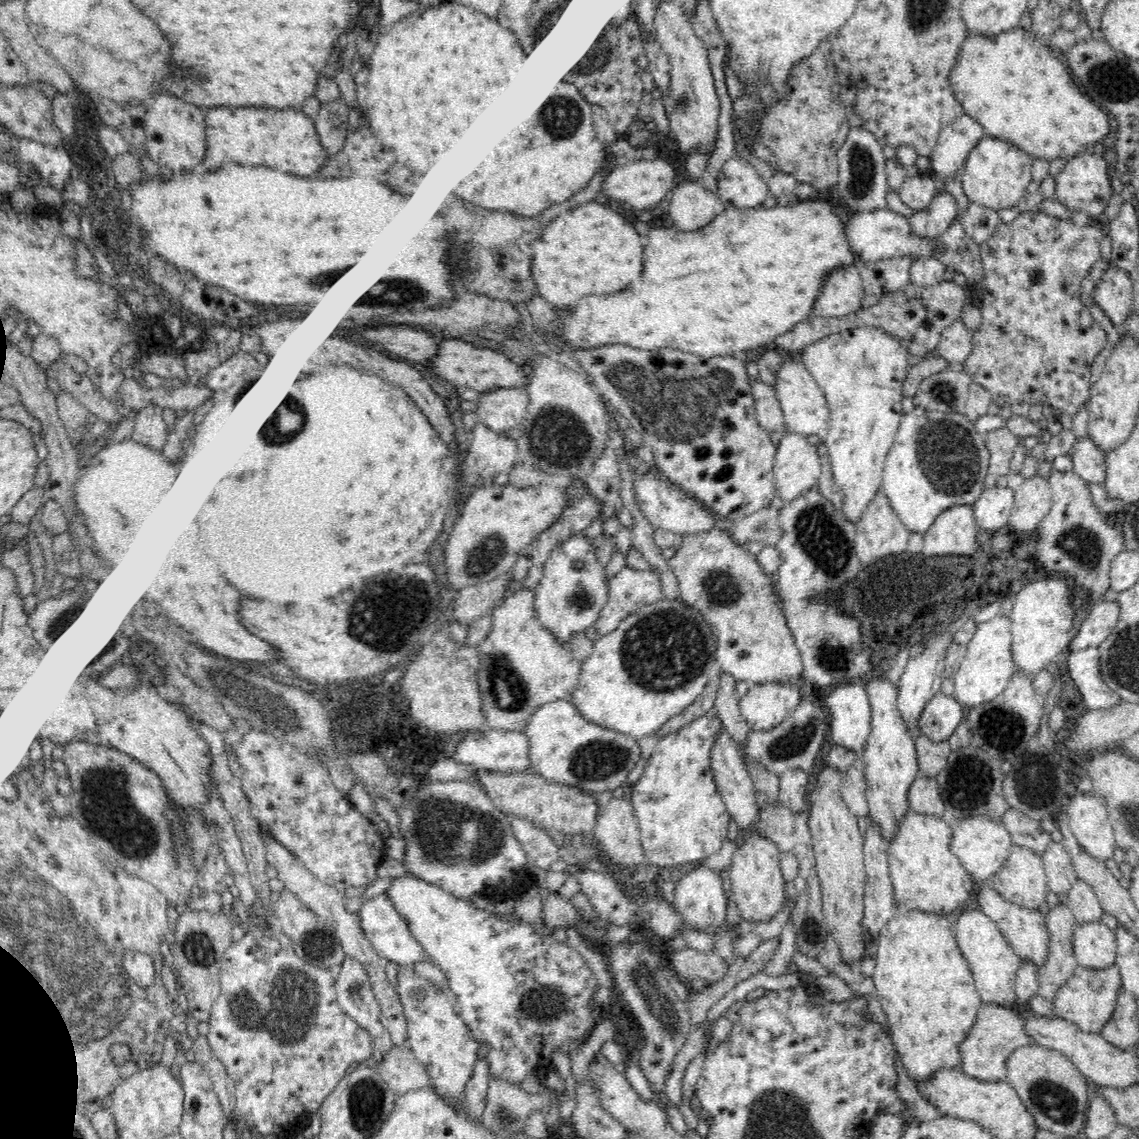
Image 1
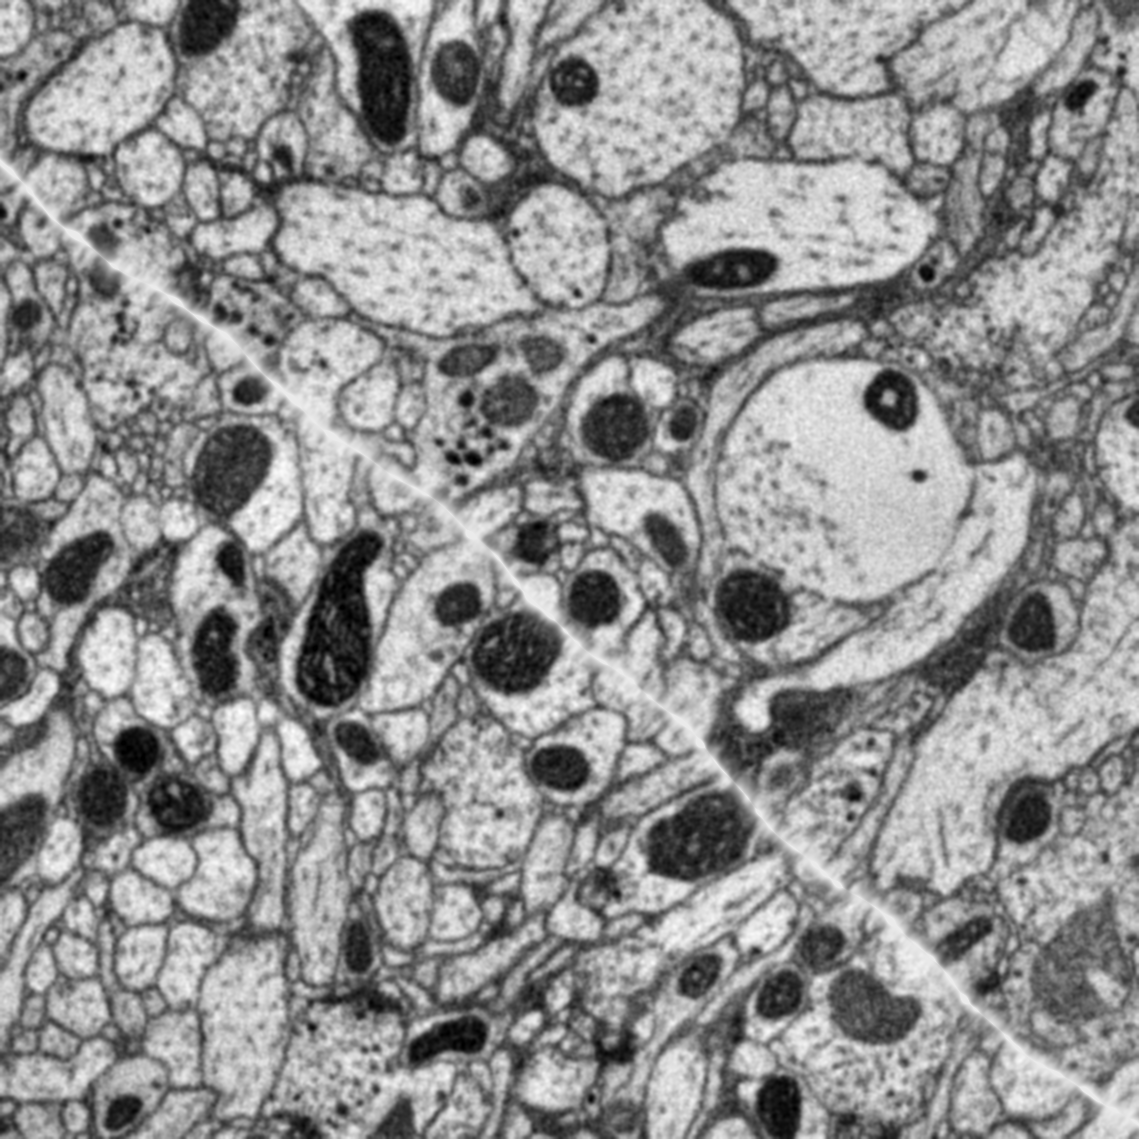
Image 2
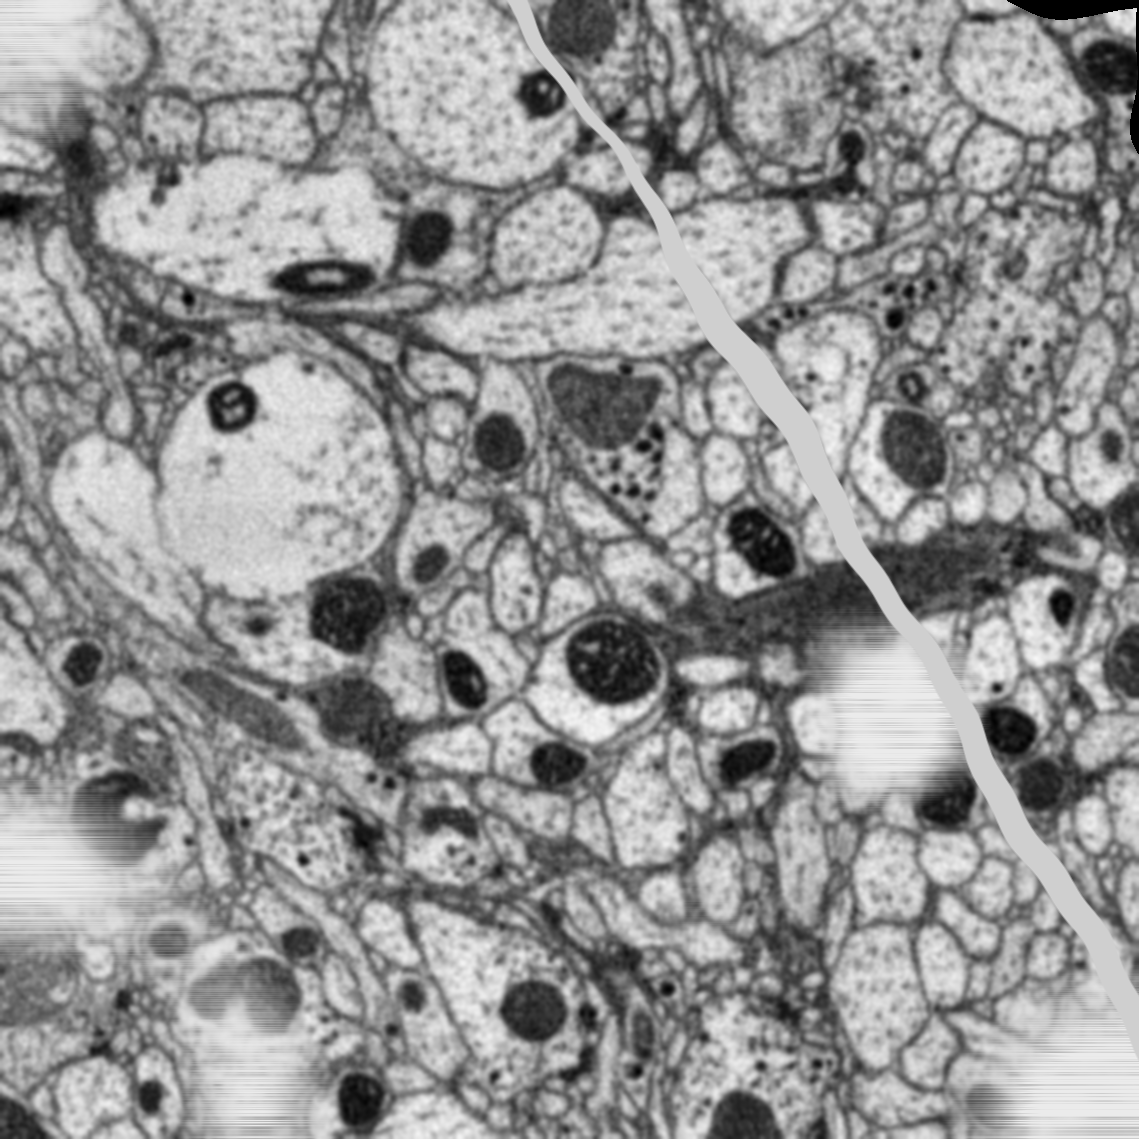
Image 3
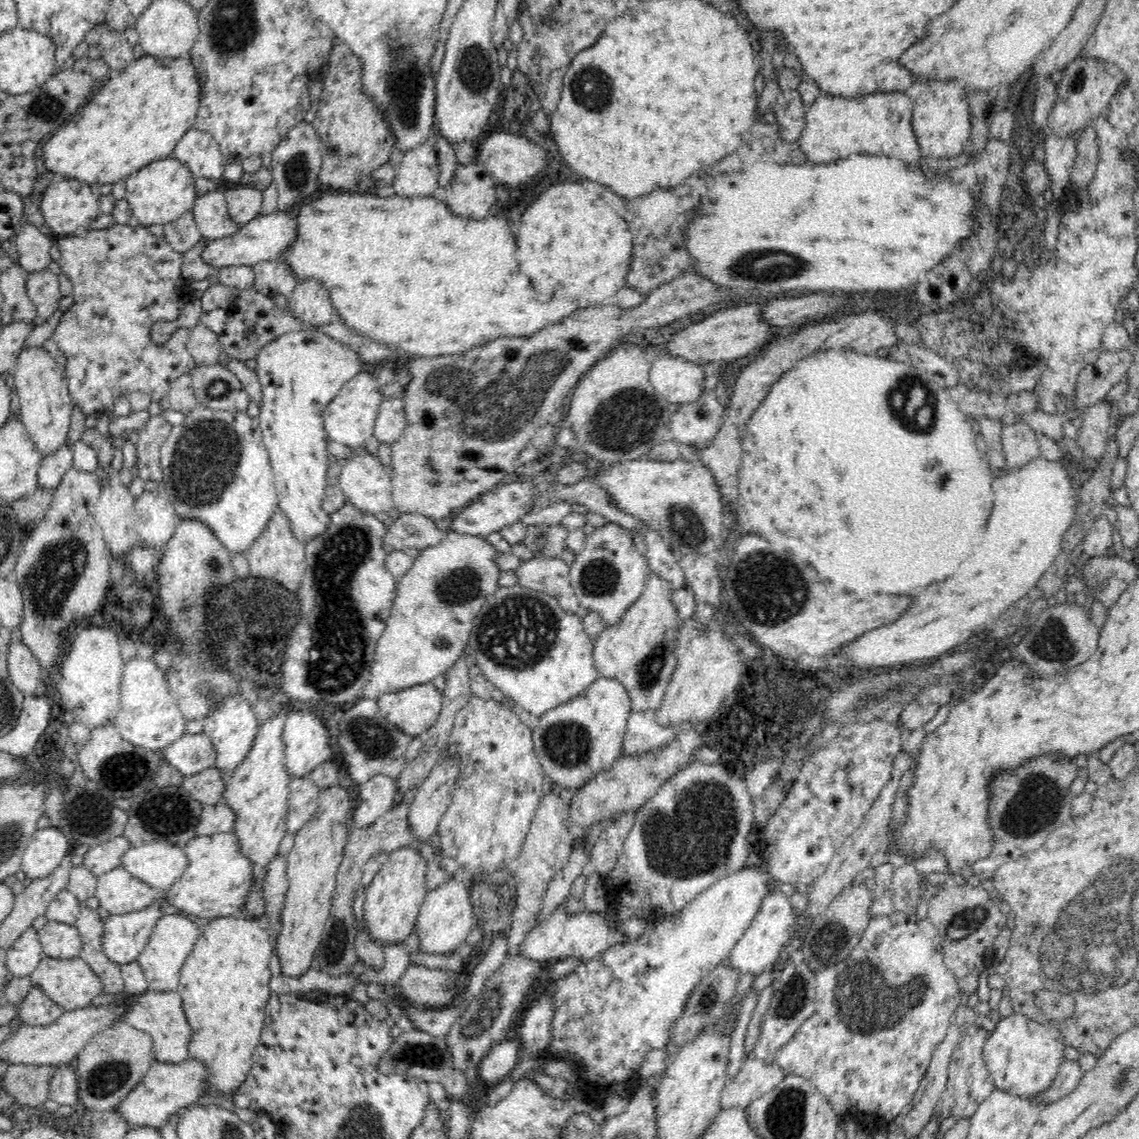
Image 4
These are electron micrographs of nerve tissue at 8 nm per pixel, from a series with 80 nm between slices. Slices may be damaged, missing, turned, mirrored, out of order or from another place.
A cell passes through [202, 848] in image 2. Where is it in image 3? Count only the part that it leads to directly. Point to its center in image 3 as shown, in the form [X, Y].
[887, 885]

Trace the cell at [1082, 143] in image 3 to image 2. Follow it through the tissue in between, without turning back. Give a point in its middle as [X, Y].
[58, 181]

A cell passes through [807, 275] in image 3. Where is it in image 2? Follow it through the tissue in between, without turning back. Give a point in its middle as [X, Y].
[315, 296]

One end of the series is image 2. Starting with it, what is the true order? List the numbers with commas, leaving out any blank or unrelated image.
2, 4, 1, 3

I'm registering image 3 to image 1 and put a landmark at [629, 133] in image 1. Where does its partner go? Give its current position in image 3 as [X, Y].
[622, 109]

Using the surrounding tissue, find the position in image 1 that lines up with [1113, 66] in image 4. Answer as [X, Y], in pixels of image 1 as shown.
[2, 90]

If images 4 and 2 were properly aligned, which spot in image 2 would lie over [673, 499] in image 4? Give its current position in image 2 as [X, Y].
[662, 517]

